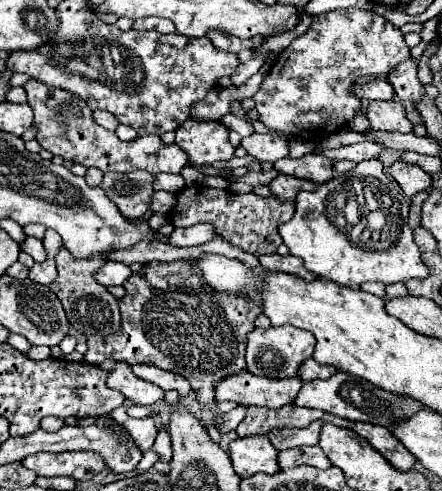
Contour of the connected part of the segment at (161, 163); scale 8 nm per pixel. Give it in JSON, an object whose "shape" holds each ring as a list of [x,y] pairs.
{"shape":[[[30,80],[24,88],[28,92],[28,104],[34,110],[34,126],[38,128],[36,140],[42,148],[50,150],[52,154],[60,154],[66,160],[74,160],[88,168],[96,166],[102,172],[132,172],[136,168],[144,168],[154,174],[178,174],[188,162],[188,156],[176,144],[164,144],[160,136],[154,134],[138,136],[132,142],[122,142],[114,132],[108,132],[102,126],[98,126],[92,120],[92,110],[88,110],[88,106],[80,102],[80,98],[68,94],[66,90],[52,88],[38,80]]]}

